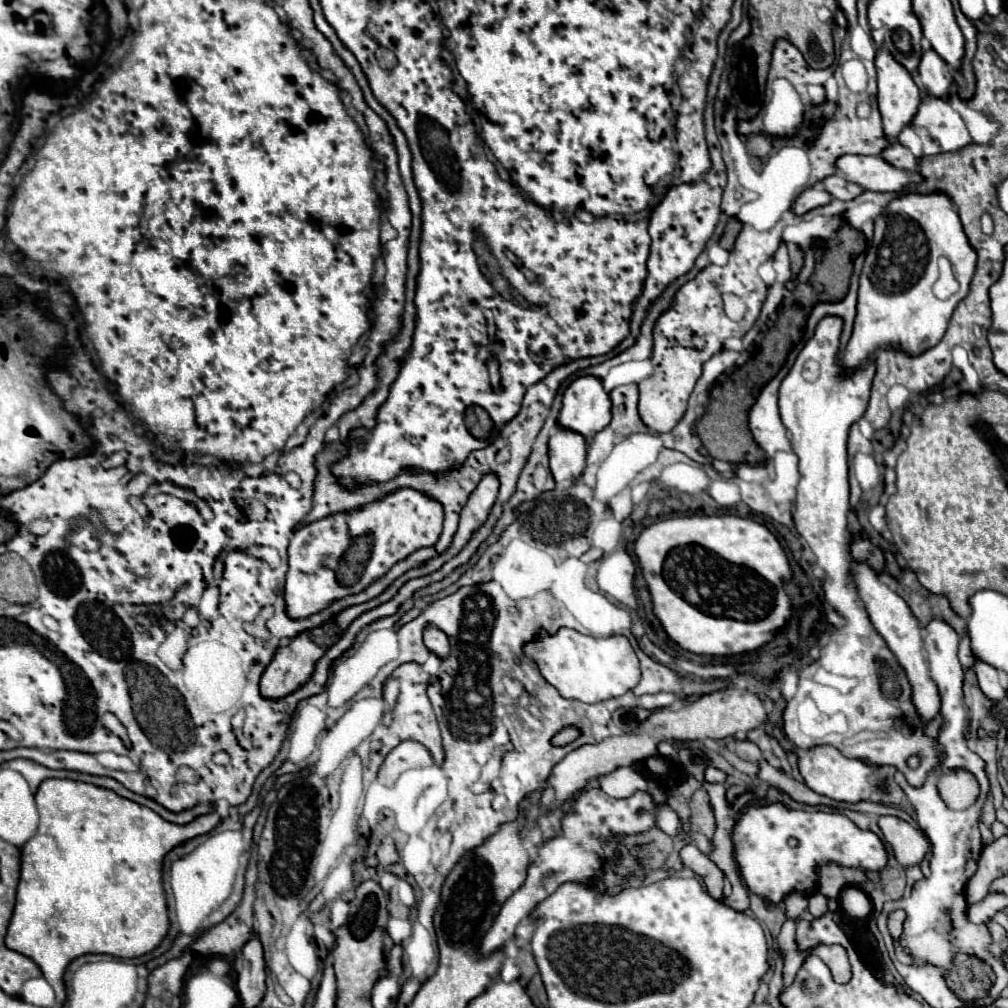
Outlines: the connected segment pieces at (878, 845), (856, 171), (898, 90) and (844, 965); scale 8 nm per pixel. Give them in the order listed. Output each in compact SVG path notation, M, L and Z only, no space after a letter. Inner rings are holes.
M781 803L749 807L737 821L732 837L735 857L747 889L769 903L779 903L793 891L809 895L809 879L803 877L817 877L817 865L821 863L835 861L845 867L869 871L879 871L887 863L887 851L881 839L871 831L861 831L845 815L791 811ZM789 837L797 839L797 847L789 847Z
M843 155L837 159L839 175L861 185L867 191L891 191L901 193L909 183L919 183L923 177L919 173L903 171L887 163L883 157L863 157L863 155Z
M879 49L875 57L875 67L877 67L877 83L879 83L879 93L877 93L877 103L879 103L879 113L883 117L883 131L887 139L897 139L897 135L911 125L911 117L915 117L919 109L919 89L913 83L911 73L899 65L893 55L887 49Z
M819 945L813 951L825 961L837 983L847 983L851 979L851 965L841 945Z

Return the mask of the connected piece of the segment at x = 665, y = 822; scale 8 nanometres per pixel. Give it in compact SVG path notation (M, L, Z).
M661 805L657 809L657 827L669 835L677 835L679 833L679 815L669 805Z

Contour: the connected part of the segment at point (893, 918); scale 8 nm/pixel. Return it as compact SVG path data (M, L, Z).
M895 909L889 913L889 919L887 919L887 927L889 927L889 933L895 941L899 941L901 937L901 927L903 927L903 921L905 921L905 911L903 909Z

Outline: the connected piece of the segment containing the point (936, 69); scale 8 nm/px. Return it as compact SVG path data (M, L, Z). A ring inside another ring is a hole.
M927 49L919 63L921 81L931 97L949 97L953 85L953 73L949 71L947 63L933 51Z

